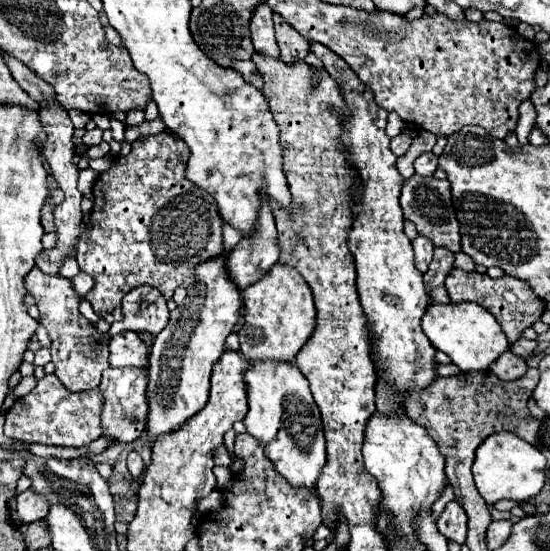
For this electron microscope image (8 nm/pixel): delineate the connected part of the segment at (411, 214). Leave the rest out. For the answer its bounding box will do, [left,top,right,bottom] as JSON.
[401,173,461,253]

